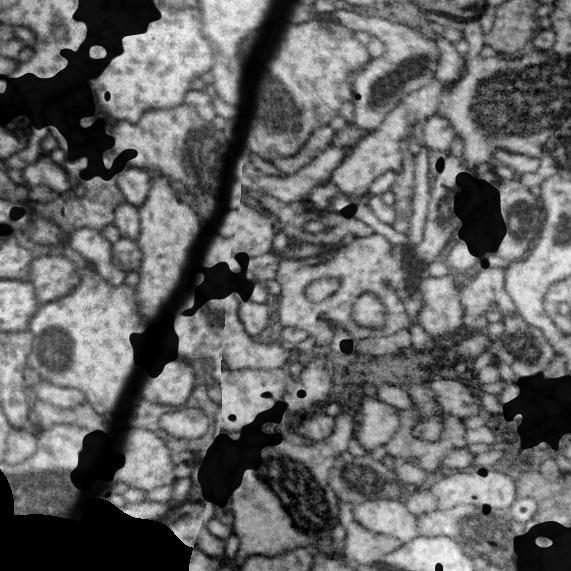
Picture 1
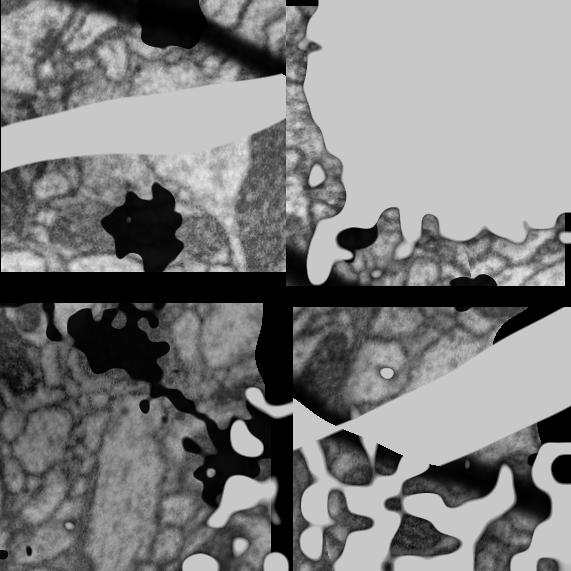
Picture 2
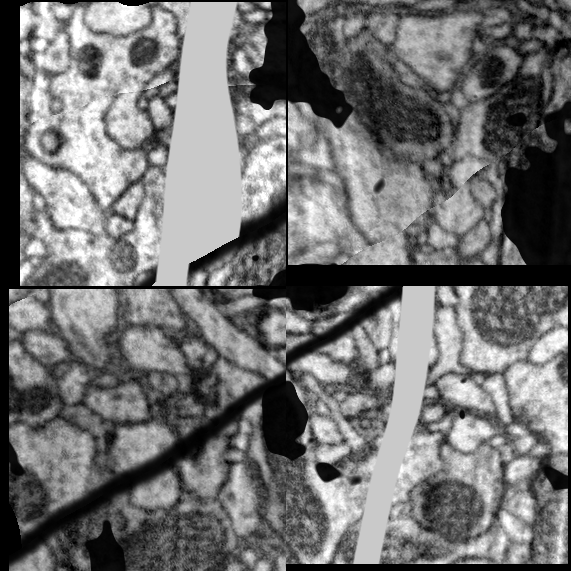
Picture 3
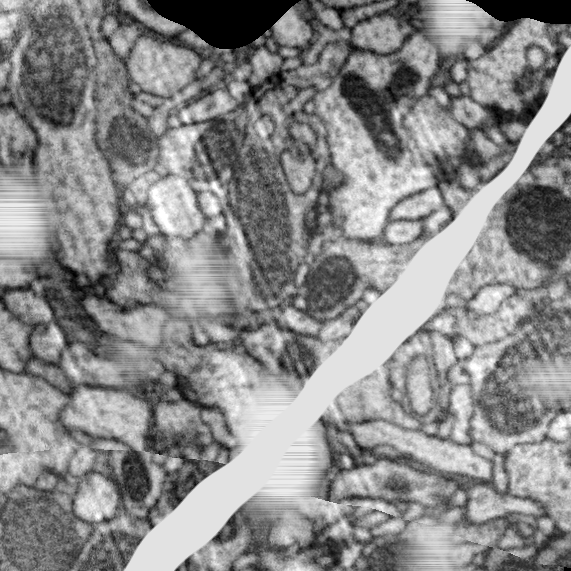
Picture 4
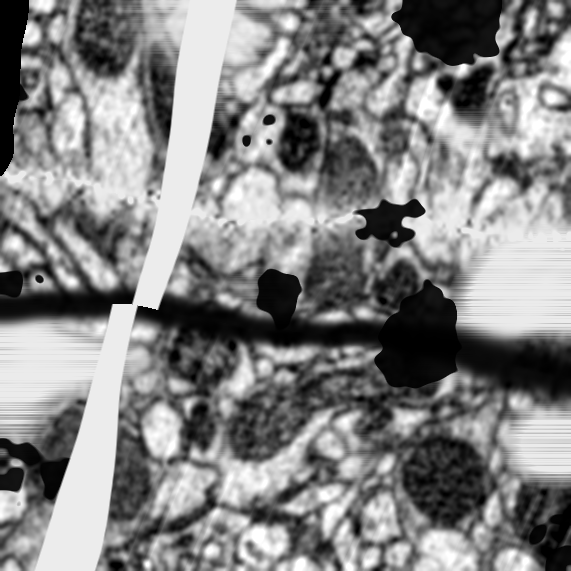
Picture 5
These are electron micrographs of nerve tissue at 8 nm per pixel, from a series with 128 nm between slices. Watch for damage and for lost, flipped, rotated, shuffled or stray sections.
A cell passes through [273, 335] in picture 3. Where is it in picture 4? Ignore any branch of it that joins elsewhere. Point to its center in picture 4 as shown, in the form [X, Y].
[290, 319]

